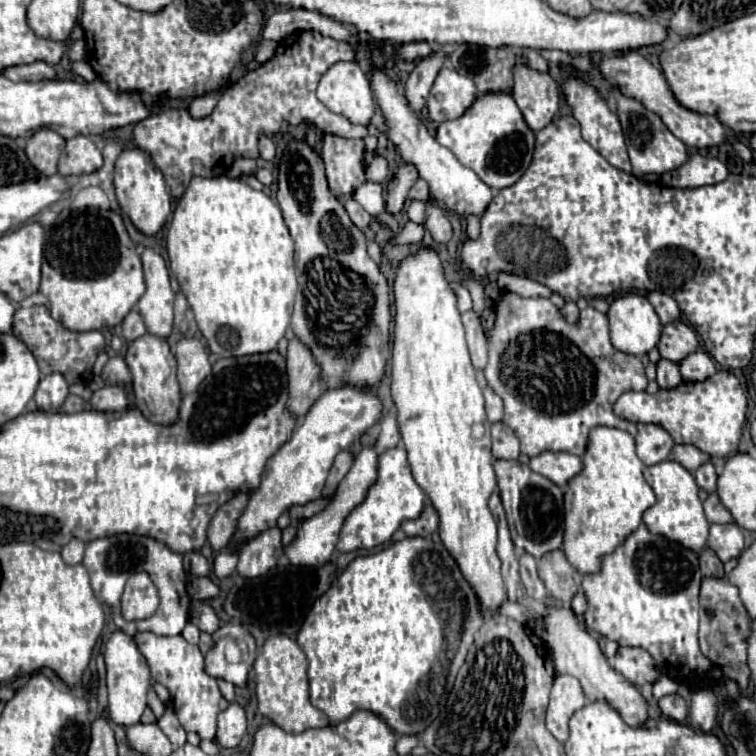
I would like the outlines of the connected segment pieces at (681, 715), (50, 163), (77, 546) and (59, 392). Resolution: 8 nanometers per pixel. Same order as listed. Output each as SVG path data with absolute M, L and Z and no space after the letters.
M670 694L670 696L660 698L658 706L660 706L662 714L668 716L670 720L684 722L686 716L688 716L688 702L680 694Z
M40 128L26 142L26 156L40 174L56 174L56 164L64 148L64 138L50 128Z
M74 538L62 548L62 560L66 564L80 564L84 558L84 550L86 550L86 544L82 540Z
M52 372L50 376L40 378L34 402L44 412L58 412L66 396L68 396L68 382L60 372Z

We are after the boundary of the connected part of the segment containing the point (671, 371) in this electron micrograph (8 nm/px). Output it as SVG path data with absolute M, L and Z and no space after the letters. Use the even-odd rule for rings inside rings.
M660 360L656 364L656 370L658 370L660 388L674 388L674 386L678 386L682 382L678 364L670 364L670 360Z

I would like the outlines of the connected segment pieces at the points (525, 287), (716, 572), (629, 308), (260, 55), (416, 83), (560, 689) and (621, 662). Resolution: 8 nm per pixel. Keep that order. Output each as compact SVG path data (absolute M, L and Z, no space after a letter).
M498 272L496 282L500 288L516 292L524 298L534 298L534 296L548 298L550 296L550 288L546 288L544 284L538 284L536 280L530 280L526 276L518 276L518 274L510 274L510 272Z
M704 548L698 556L700 560L700 572L704 576L724 576L724 570L722 570L722 562L718 560L718 556L710 550L710 548Z
M622 294L608 308L610 342L626 354L642 356L658 344L662 322L646 296Z
M262 40L262 42L260 42L260 46L258 46L258 50L256 50L256 60L258 60L260 64L264 64L266 60L270 60L270 58L272 58L274 48L276 48L276 42Z
M436 50L434 56L420 60L416 64L416 68L410 72L406 86L404 86L404 96L416 114L420 114L420 110L426 106L430 88L434 84L438 70L442 68L442 64L444 64L444 52Z
M556 676L550 692L550 704L546 710L546 728L556 740L566 740L568 738L568 720L576 712L576 708L582 708L586 704L586 696L582 692L582 686L574 676Z
M618 648L618 654L612 660L612 668L634 686L642 686L646 682L652 684L660 676L654 666L654 658L642 648Z

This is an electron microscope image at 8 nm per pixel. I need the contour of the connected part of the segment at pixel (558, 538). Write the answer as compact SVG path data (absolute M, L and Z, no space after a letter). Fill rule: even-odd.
M494 460L494 472L498 478L498 488L514 546L532 554L536 560L540 560L546 552L558 550L562 546L564 534L562 488L546 476L532 472L518 460Z

